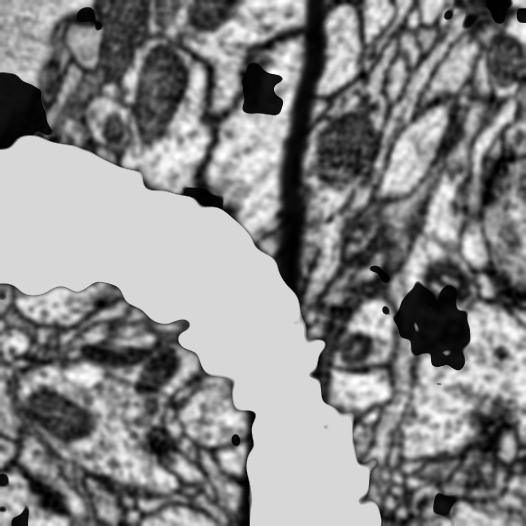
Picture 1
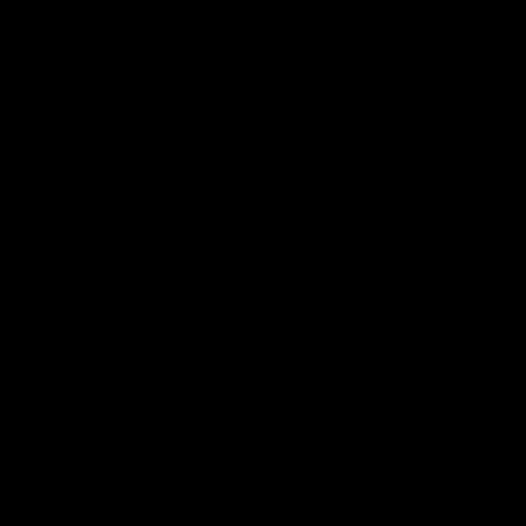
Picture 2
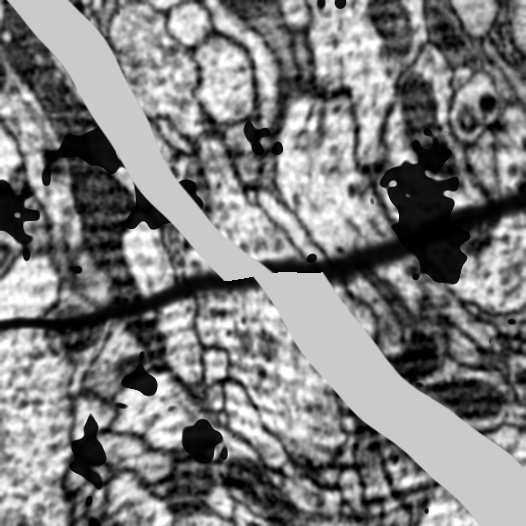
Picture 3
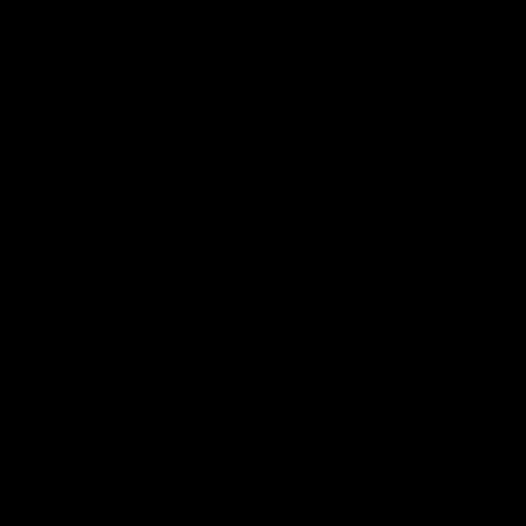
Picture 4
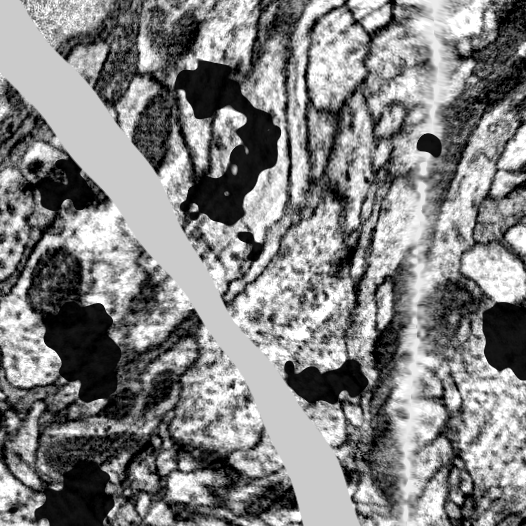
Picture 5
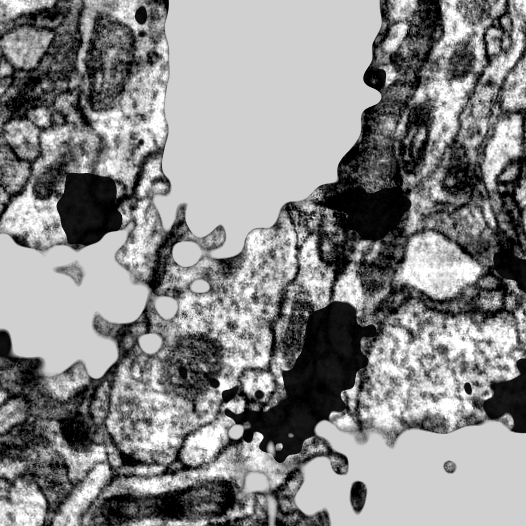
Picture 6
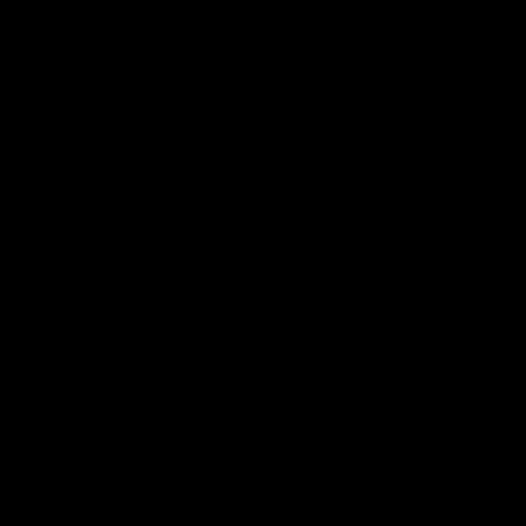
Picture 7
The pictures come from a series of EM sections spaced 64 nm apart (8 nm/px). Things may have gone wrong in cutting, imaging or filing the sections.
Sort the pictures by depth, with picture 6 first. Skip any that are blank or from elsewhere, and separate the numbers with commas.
6, 3, 5, 1

